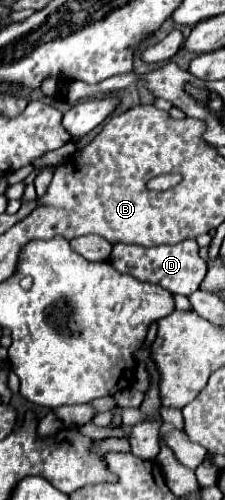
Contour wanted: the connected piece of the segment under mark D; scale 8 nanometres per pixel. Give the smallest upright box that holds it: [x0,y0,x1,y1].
[110,239,206,295]

